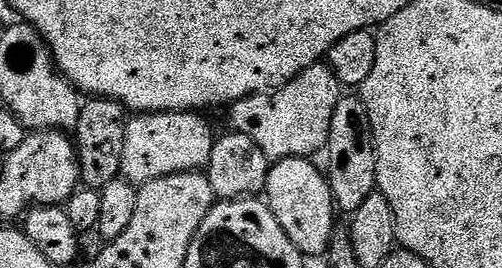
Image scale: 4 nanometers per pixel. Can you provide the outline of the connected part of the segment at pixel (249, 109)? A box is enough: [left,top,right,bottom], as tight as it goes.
[228,62,344,161]

